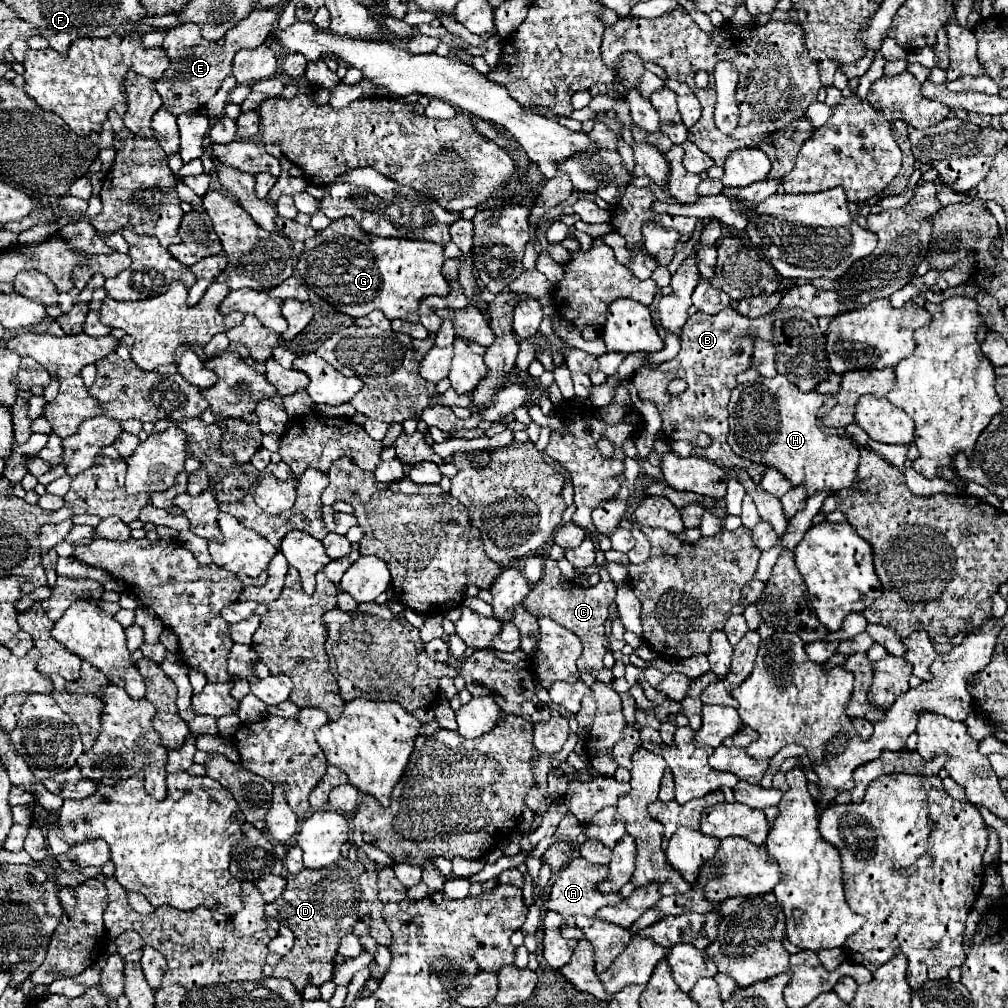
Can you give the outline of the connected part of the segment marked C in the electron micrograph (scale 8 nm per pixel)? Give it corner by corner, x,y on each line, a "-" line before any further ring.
603,550
596,552
595,564
599,568
598,574
601,576
601,582
597,586
591,588
583,588
577,582
571,582
567,578
563,578
561,570
557,568
557,562
547,558
543,564
543,576
537,584
533,584
529,596
523,600
523,608
533,614
533,616
549,616
555,622
559,622
561,626
565,626
567,630
571,630
573,634
579,636
579,640
583,642
583,654
577,660
577,668
581,674
589,672
591,676
595,676
601,682
611,684
613,682
613,674
611,670
605,668
603,664
603,654
605,650
605,620
609,616
609,606
615,600
615,584
607,572
607,560
603,556

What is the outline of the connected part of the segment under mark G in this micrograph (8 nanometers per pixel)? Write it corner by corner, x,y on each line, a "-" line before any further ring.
339,218
339,220
333,220
325,230
317,232
313,238
305,240
305,248
297,260
297,272
337,312
343,312
351,318
367,316
373,310
381,310
389,320
401,318
407,322
419,322
417,308
421,298
431,294
443,298
449,294
449,282
441,276
443,262
445,262
445,256
443,256
441,244
371,236
371,234
365,234
353,218

